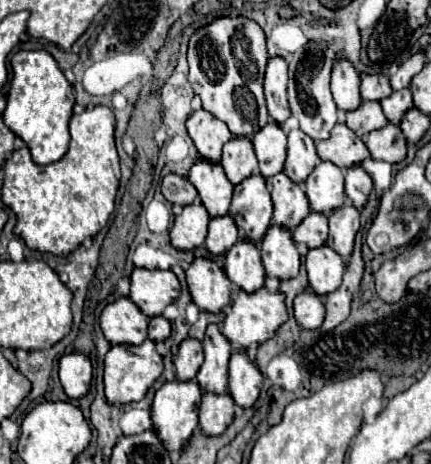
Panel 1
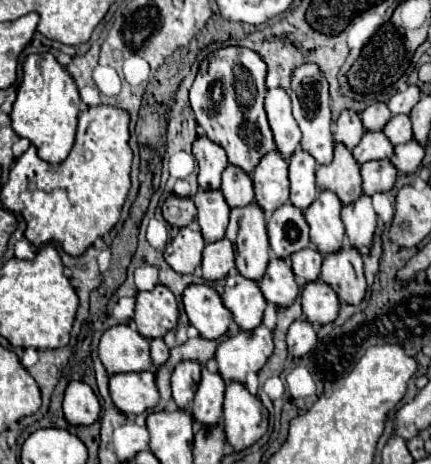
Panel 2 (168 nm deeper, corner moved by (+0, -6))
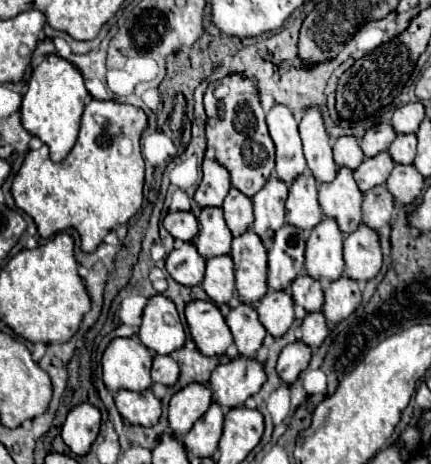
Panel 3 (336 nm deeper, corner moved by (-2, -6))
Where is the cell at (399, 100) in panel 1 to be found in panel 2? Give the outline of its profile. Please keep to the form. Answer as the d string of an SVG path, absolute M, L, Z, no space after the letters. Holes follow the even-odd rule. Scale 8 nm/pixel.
M395 115L395 117L391 117L391 121L385 125L383 133L385 133L385 137L387 137L393 145L409 143L409 141L413 139L411 121L409 121L407 115Z

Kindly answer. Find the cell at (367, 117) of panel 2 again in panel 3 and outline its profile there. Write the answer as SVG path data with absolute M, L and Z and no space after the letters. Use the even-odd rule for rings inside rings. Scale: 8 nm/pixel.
M381 121L375 127L367 129L361 139L361 147L363 147L365 157L371 157L371 155L377 155L379 151L385 151L391 145L391 139L395 139L395 131L389 121Z

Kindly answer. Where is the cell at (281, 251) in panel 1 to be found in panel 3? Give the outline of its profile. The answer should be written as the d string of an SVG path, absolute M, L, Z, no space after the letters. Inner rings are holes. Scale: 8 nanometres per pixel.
M269 289L263 295L263 299L257 301L257 311L259 311L259 319L261 319L263 327L273 337L281 337L295 319L293 297L283 289L279 289L279 291Z

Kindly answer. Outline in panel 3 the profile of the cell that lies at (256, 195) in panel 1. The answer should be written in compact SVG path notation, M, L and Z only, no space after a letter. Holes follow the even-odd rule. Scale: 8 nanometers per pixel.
M255 231L233 239L231 259L235 263L235 283L239 299L255 303L267 293L267 249Z

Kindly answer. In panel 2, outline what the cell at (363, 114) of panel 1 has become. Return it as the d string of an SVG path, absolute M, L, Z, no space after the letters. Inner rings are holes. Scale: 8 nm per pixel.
M365 133L361 143L353 149L353 157L357 159L359 165L367 161L381 161L389 159L393 155L393 145L389 139L385 139L383 133Z

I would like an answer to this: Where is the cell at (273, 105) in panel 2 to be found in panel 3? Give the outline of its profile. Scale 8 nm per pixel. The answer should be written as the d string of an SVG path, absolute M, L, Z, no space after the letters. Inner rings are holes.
M273 105L267 113L267 127L277 147L275 175L291 185L295 175L301 175L307 169L297 121L285 105Z

